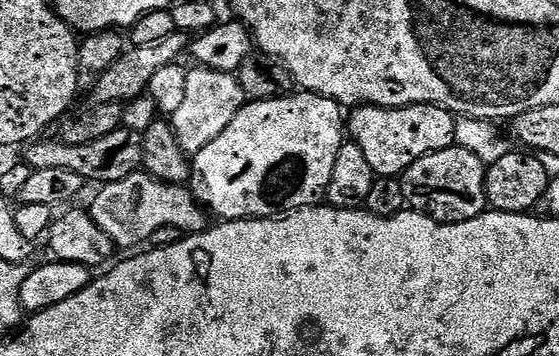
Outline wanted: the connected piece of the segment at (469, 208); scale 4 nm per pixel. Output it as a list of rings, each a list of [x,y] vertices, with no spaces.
[[[455,146],[414,161],[414,165],[410,165],[403,175],[399,176],[399,181],[411,210],[437,219],[440,223],[461,223],[483,215],[488,207],[487,176],[487,166],[474,153]]]

